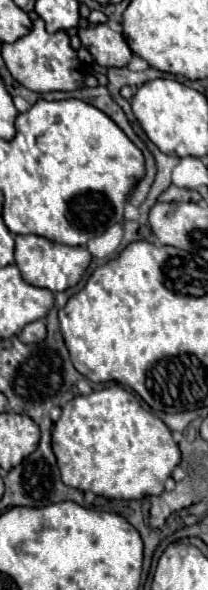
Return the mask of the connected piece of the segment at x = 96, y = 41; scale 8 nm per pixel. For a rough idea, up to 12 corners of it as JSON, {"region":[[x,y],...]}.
{"region":[[107,23],[79,29],[79,39],[103,67],[131,61],[125,37]]}

